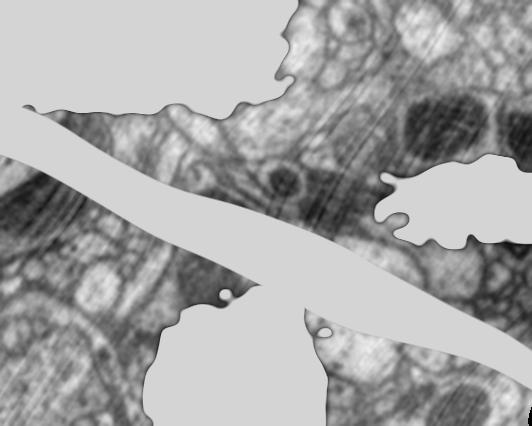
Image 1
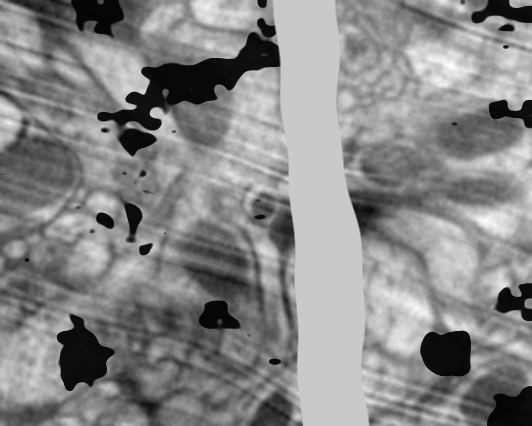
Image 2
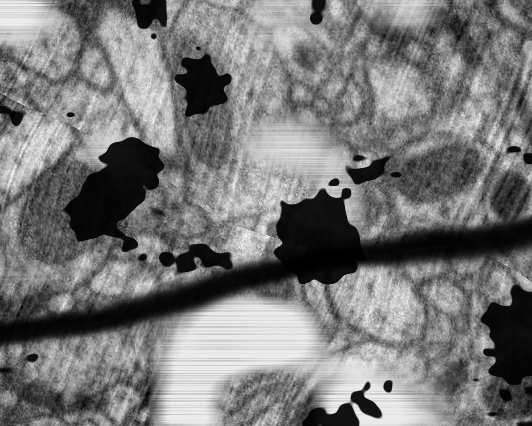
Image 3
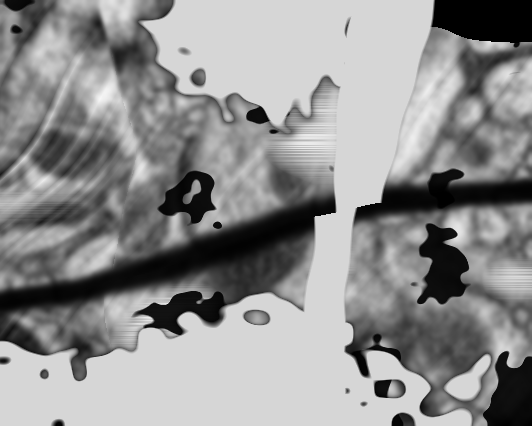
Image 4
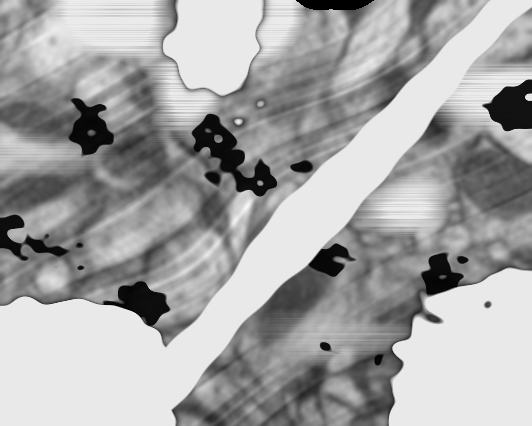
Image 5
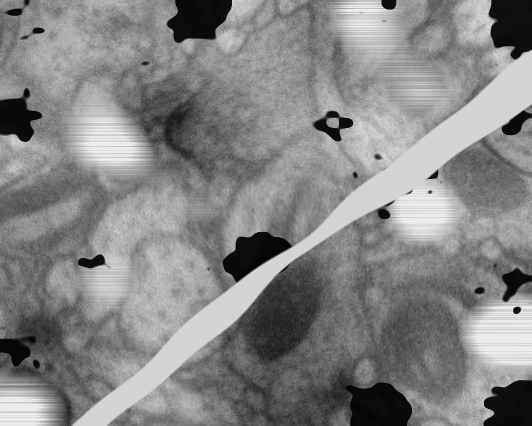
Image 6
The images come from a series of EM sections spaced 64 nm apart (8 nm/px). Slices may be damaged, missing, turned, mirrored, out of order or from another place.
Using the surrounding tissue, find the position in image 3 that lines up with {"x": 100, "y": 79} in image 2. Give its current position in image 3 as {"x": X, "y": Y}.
{"x": 119, "y": 78}

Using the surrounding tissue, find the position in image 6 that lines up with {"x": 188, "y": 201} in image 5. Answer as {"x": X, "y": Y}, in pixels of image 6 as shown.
{"x": 171, "y": 207}

